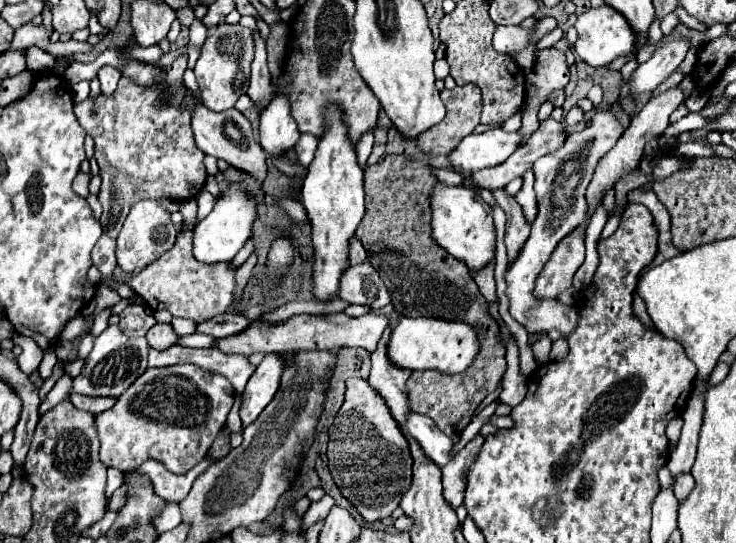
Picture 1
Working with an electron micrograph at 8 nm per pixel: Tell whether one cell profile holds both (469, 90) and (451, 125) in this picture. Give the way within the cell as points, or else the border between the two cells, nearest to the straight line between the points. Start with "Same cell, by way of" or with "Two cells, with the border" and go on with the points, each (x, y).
Same cell, by way of (457, 122)

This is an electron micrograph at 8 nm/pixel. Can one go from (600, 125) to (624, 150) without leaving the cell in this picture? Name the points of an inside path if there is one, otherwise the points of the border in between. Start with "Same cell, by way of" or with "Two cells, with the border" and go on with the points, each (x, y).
Two cells, with the border (588, 214), (587, 187), (592, 181), (599, 161), (615, 147), (625, 129)

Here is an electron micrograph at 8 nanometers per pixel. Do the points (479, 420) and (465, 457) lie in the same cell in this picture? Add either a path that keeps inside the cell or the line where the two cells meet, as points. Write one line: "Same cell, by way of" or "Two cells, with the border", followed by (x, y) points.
Two cells, with the border (454, 454), (461, 451), (475, 435), (480, 434)

